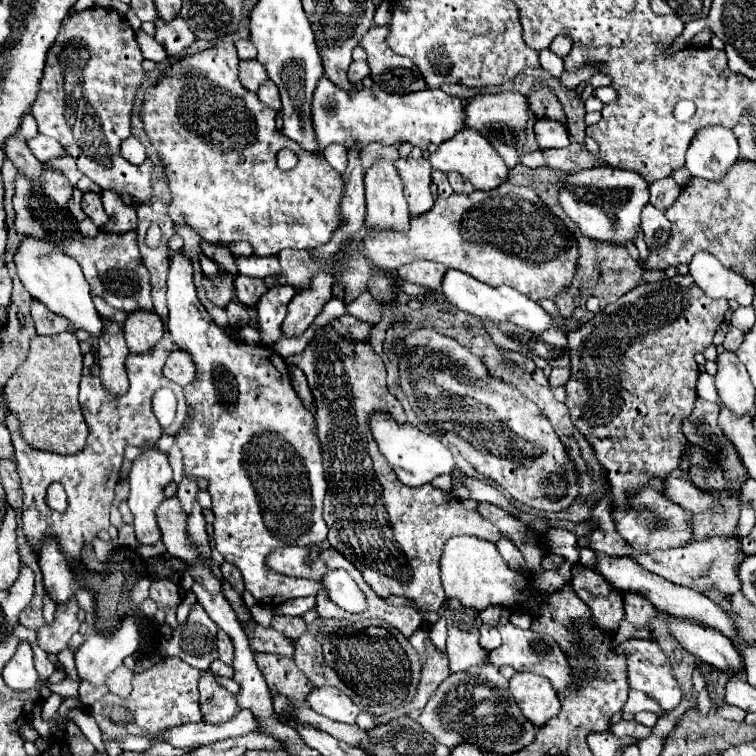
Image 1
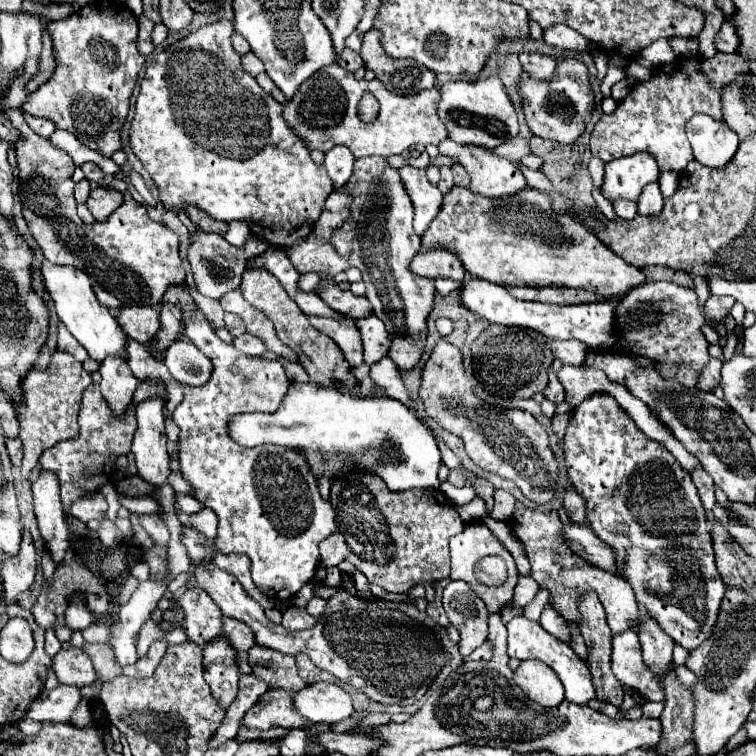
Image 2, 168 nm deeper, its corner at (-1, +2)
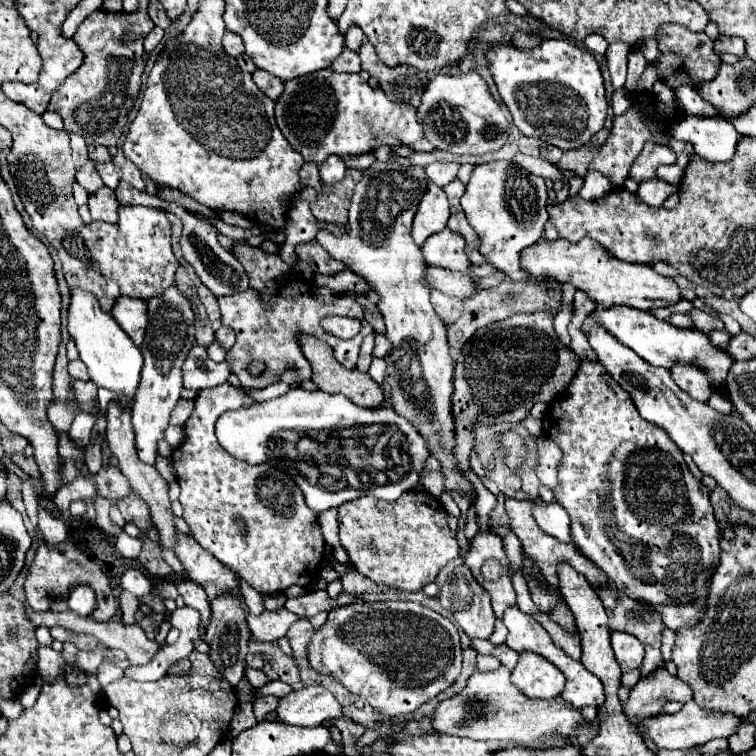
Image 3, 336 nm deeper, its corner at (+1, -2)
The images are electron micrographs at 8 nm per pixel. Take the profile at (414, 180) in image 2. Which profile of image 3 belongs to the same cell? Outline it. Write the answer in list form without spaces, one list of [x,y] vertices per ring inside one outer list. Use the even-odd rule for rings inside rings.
[[[431,182],[429,190],[427,190],[425,198],[421,200],[421,206],[415,214],[415,220],[413,220],[413,232],[411,232],[413,242],[417,246],[423,246],[423,242],[431,234],[445,228],[447,220],[449,220],[447,196],[439,186],[433,186],[433,182]]]

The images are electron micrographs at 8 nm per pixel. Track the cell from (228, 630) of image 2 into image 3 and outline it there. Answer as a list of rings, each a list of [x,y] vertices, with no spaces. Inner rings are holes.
[[[281,608],[281,610],[273,610],[273,612],[263,612],[261,616],[249,614],[247,622],[249,622],[253,640],[273,642],[273,640],[285,636],[289,626],[301,618],[305,618],[305,616],[299,616],[299,614],[289,612],[287,608]]]

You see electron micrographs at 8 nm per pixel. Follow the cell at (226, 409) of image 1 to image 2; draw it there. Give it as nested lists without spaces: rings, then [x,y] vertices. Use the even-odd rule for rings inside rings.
[[[199,308],[183,310],[181,318],[183,338],[195,344],[213,364],[209,382],[201,386],[185,386],[185,398],[173,412],[173,422],[181,428],[179,432],[179,464],[183,478],[193,484],[195,498],[211,508],[219,518],[219,530],[215,544],[223,554],[245,554],[251,558],[251,576],[255,586],[271,600],[285,602],[293,598],[313,576],[319,564],[319,542],[335,530],[335,512],[327,500],[319,494],[317,480],[311,466],[297,448],[283,448],[265,444],[259,448],[243,448],[231,442],[229,420],[241,412],[275,412],[289,388],[283,364],[279,360],[265,360],[259,356],[247,356],[233,346],[221,342]]]

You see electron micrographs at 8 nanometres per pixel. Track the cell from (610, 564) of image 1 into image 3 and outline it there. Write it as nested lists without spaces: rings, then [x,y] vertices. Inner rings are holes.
[[[541,498],[533,504],[533,518],[541,530],[545,530],[549,536],[555,536],[561,542],[571,544],[569,534],[569,516],[563,506],[559,504],[545,504]]]

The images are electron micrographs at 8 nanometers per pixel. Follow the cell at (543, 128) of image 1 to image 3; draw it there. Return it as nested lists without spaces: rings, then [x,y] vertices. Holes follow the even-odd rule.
[[[543,40],[531,50],[519,50],[513,44],[495,44],[485,52],[485,60],[489,72],[493,74],[499,96],[509,108],[513,124],[521,130],[521,134],[541,138],[567,152],[585,146],[605,126],[609,104],[605,98],[603,76],[599,62],[585,48],[579,48],[567,40]]]

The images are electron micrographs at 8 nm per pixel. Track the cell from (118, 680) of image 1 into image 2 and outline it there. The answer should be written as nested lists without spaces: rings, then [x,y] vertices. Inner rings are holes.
[[[85,644],[83,650],[91,658],[99,680],[105,682],[105,680],[111,680],[111,678],[117,678],[119,674],[123,674],[123,668],[115,662],[115,656],[111,654],[111,646],[105,646],[105,644]]]

